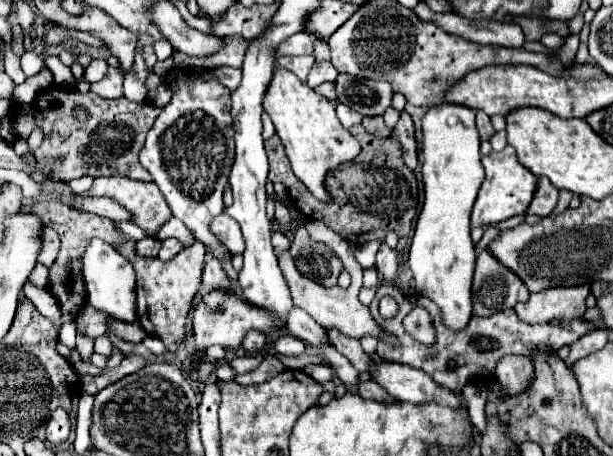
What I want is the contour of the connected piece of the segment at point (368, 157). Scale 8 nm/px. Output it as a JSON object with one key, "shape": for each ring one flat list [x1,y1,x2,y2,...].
{"shape":[[361,123,353,125,349,133,361,143,361,155,327,175,325,189,329,191,331,201,313,199,311,191,293,175,285,147,281,147,281,139,277,139,277,135,265,141,265,151,269,157,269,179,273,183,279,181,285,185,293,207,297,207,297,211,301,211,307,219,323,221,329,229,347,241,357,241,361,237,363,243,369,239,385,239,389,231,395,231,399,237,407,237,417,221,419,195,415,173,403,163,399,143,393,139,377,139,369,135]]}

